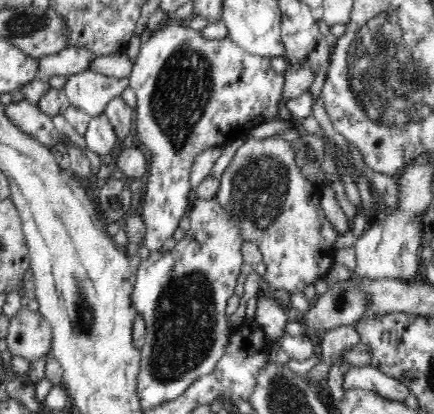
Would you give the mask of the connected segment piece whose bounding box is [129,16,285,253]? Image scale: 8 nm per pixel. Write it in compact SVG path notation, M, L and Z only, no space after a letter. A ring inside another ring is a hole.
M173 16L172 21L145 35L129 76L129 86L137 97L136 135L150 166L142 214L147 227L145 244L151 253L162 250L164 242L173 237L178 222L192 206L189 177L194 158L204 150L228 146L262 122L284 116L282 102L285 75L278 75L272 69L269 58L252 55L229 39L207 40L200 31L190 25L185 26L183 21Z

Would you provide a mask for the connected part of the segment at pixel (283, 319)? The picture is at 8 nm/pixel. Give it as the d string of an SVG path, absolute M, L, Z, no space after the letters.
M268 295L258 296L258 308L255 319L270 340L280 340L286 336L286 324L294 317L294 314L282 307L274 298Z

